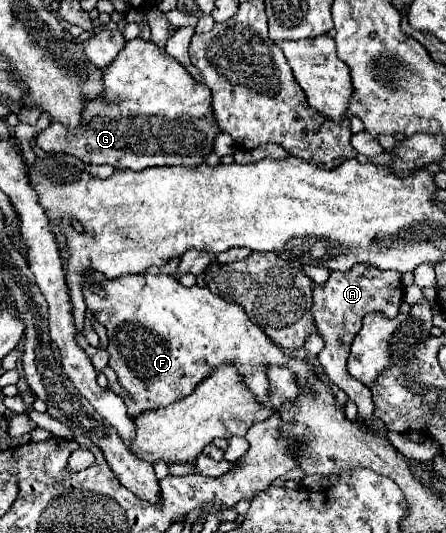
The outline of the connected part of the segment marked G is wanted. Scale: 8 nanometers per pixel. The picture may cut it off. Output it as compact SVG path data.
M134 38L124 44L112 64L100 68L104 80L104 94L94 100L84 100L82 124L74 130L60 122L52 122L46 130L36 136L36 146L44 152L72 154L86 164L110 164L116 170L142 170L150 166L198 166L212 152L212 138L218 126L208 120L210 90L208 86L196 82L190 72L176 62L172 56L164 56L154 42L144 42Z

